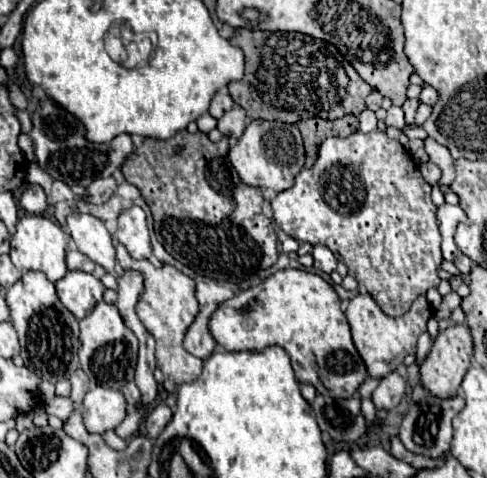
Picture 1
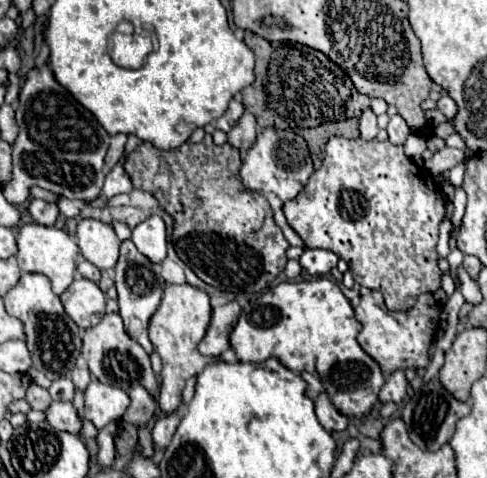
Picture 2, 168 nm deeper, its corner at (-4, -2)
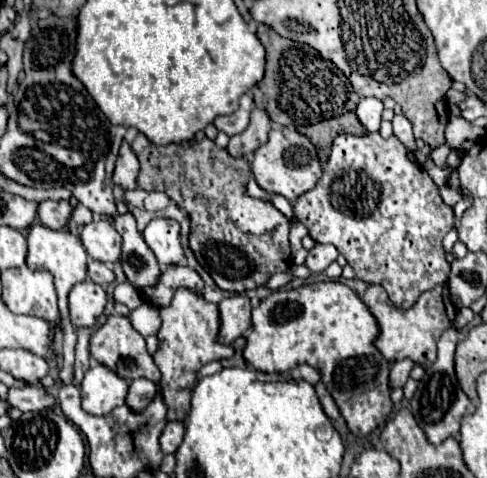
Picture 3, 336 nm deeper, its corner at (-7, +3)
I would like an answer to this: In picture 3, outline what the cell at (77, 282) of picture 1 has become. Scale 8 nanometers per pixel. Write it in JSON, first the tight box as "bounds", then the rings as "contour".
{"bounds":[68,279,106,327],"contour":[[[90,279],[72,287],[68,297],[70,321],[76,327],[94,327],[106,307],[106,291]]]}

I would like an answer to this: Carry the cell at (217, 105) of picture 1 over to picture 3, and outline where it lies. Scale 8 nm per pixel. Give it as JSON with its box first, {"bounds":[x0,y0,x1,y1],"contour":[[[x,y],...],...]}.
{"bounds":[214,93,254,137],"contour":[[[246,93],[246,95],[242,95],[242,99],[240,99],[238,111],[232,113],[232,115],[226,115],[226,117],[218,117],[218,119],[214,121],[214,125],[216,125],[218,131],[224,131],[228,137],[232,137],[232,135],[236,135],[236,133],[242,133],[242,131],[248,127],[248,123],[250,123],[250,111],[252,111],[252,109],[254,109],[252,95]]]}

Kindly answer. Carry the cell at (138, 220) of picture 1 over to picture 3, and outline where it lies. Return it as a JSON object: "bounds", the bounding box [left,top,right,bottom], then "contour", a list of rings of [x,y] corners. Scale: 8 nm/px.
{"bounds":[144,219,186,265],"contour":[[[154,219],[144,229],[144,241],[154,251],[160,265],[176,265],[186,259],[180,245],[180,223],[174,219]]]}

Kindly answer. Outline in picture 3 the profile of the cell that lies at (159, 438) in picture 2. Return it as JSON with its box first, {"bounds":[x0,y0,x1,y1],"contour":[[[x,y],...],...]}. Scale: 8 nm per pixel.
{"bounds":[160,421,184,453],"contour":[[[170,421],[160,437],[160,447],[164,453],[176,453],[176,447],[180,447],[184,437],[184,425],[180,421]]]}

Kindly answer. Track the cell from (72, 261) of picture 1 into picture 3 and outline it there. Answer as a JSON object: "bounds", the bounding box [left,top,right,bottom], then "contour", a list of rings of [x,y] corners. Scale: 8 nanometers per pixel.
{"bounds":[88,257,114,287],"contour":[[[88,257],[88,277],[90,277],[94,283],[102,285],[102,287],[106,287],[108,283],[114,281],[112,269],[108,269],[102,261],[96,261],[96,259],[92,259],[92,257]]]}

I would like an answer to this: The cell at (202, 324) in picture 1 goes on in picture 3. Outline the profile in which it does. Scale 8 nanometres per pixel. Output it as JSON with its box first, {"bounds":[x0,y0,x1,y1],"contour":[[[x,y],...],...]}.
{"bounds":[218,293,250,345],"contour":[[[244,293],[232,295],[232,297],[224,297],[218,303],[220,309],[220,333],[218,333],[218,341],[224,345],[230,345],[234,339],[238,339],[240,335],[244,335],[244,331],[250,327],[250,299]]]}

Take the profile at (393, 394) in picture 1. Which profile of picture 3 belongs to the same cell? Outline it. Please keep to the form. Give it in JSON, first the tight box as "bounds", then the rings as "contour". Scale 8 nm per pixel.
{"bounds":[390,359,414,389],"contour":[[[402,359],[402,361],[396,361],[390,369],[390,387],[396,389],[396,387],[404,387],[404,383],[408,381],[410,377],[410,371],[414,367],[414,361],[410,359]]]}

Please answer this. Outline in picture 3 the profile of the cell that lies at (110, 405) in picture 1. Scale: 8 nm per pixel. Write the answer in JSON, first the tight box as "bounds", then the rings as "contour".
{"bounds":[82,365,128,415],"contour":[[[94,365],[84,373],[82,385],[82,409],[92,415],[106,415],[112,409],[124,405],[128,383],[120,379],[112,369],[104,365]]]}

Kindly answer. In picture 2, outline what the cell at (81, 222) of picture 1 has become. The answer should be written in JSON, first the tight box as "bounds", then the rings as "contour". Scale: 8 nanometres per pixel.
{"bounds":[77,218,121,268],"contour":[[[81,218],[77,222],[77,244],[83,258],[97,268],[115,268],[121,242],[111,224],[93,218]]]}

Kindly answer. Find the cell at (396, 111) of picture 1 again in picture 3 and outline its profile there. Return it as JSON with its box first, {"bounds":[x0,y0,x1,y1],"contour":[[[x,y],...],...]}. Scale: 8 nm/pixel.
{"bounds":[392,115,414,149],"contour":[[[394,115],[392,119],[392,127],[394,127],[394,135],[410,149],[414,149],[414,135],[412,135],[412,125],[404,115]]]}

